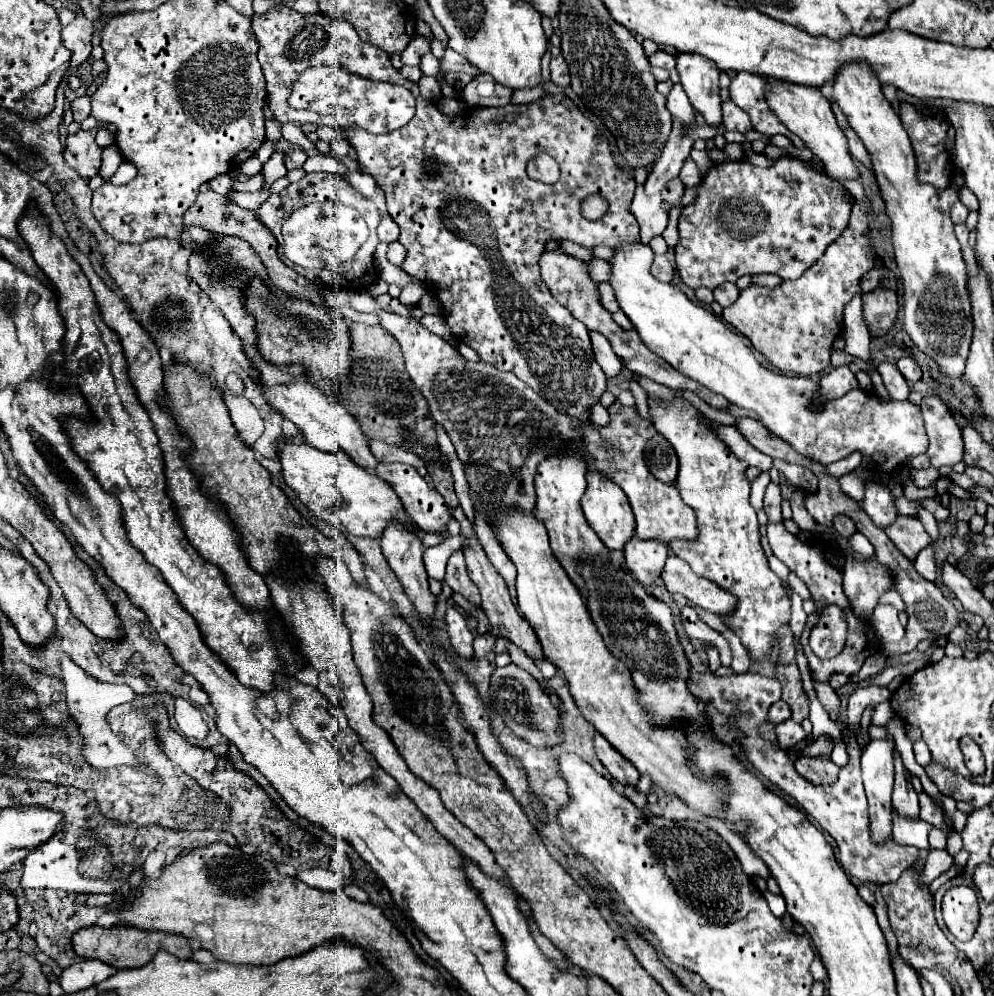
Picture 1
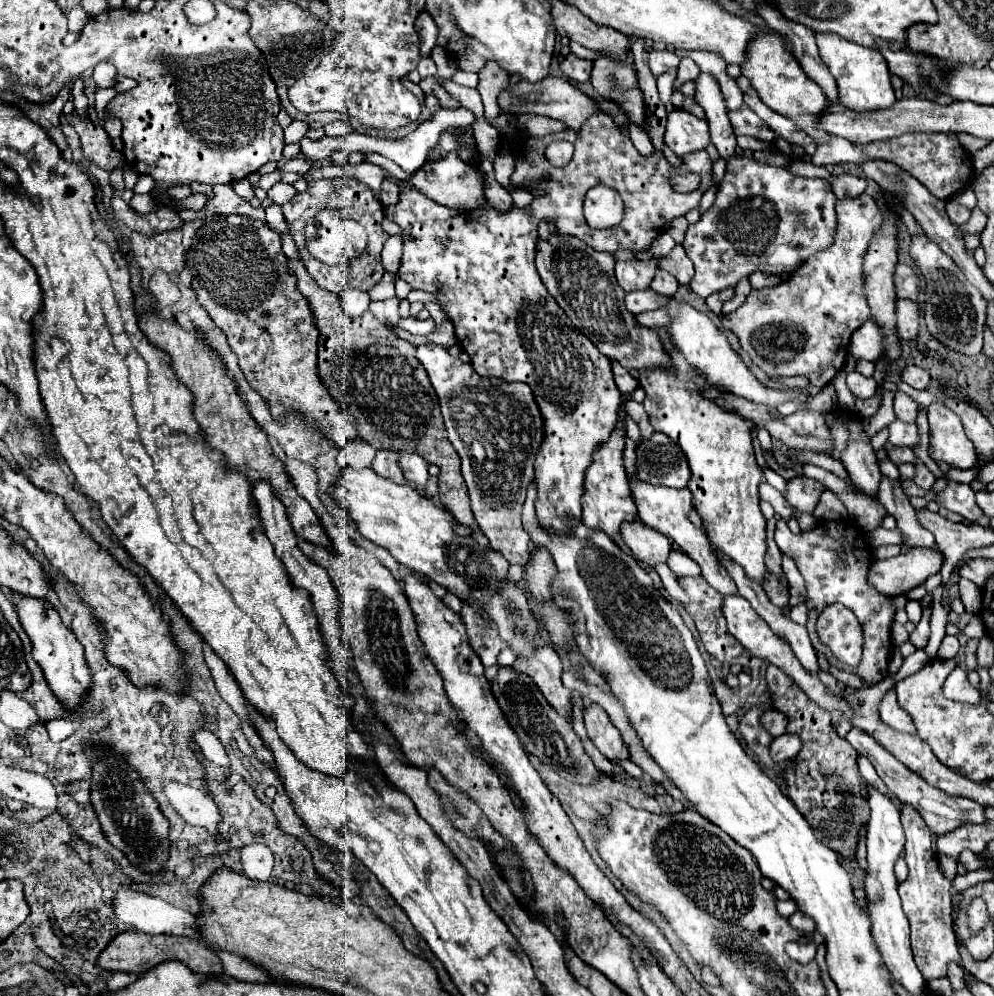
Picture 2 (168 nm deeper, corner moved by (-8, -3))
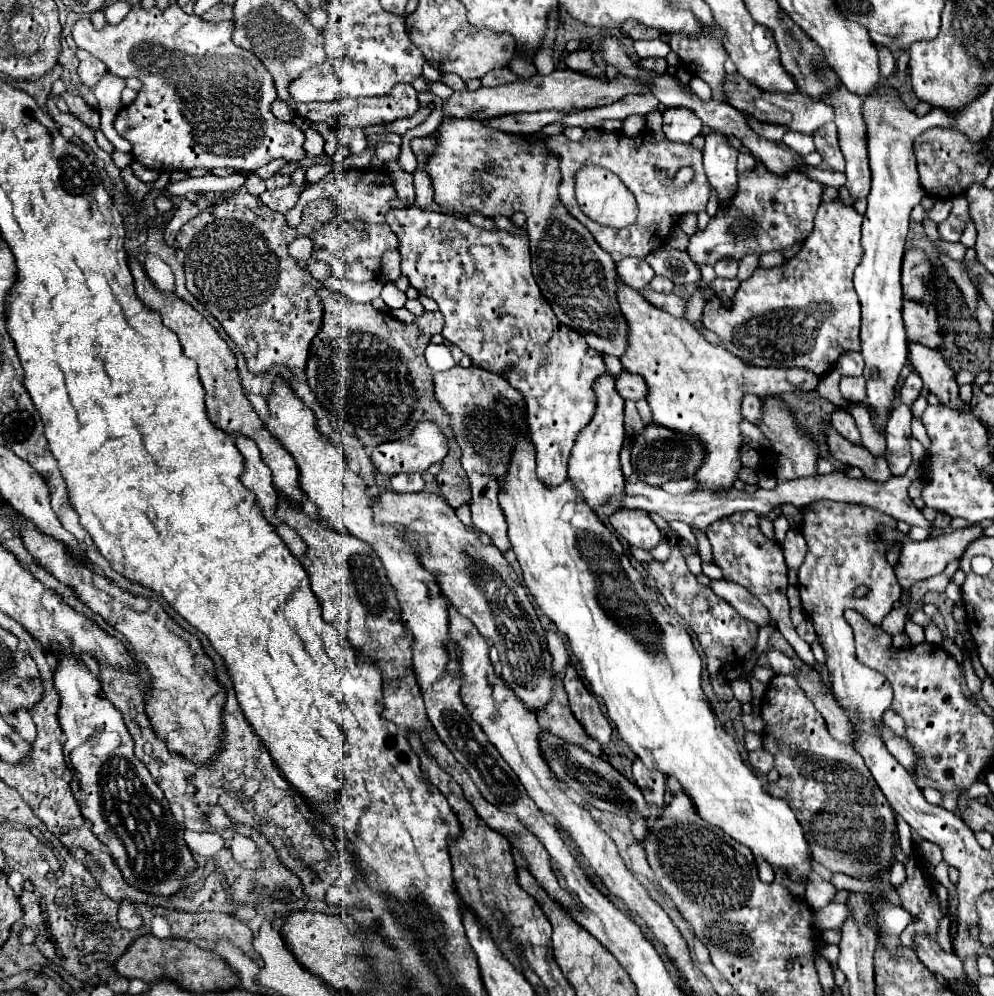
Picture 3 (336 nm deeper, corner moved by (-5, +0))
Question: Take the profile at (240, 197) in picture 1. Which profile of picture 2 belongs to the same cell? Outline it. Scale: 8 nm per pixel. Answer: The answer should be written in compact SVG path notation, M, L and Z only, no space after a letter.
M271 204L269 208L265 208L265 212L267 212L267 222L273 226L273 230L287 232L287 224L285 224L285 218L281 214L281 206L279 204Z

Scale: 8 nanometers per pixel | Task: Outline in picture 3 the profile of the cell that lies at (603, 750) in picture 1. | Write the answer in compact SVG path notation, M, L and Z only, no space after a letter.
M570 663L564 671L562 681L564 681L564 689L566 689L568 699L570 699L570 709L576 715L576 719L580 721L580 725L600 745L608 745L610 735L612 735L610 721L604 717L598 699L586 689L584 681L580 679L580 675L576 673L576 669Z

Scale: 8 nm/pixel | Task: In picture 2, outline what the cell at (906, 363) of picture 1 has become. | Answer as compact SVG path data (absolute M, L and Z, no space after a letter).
M907 366L907 368L903 368L901 378L903 378L909 386L913 386L913 388L917 388L917 390L925 390L925 388L929 386L929 382L931 382L929 372L923 370L923 368L919 368L919 366Z

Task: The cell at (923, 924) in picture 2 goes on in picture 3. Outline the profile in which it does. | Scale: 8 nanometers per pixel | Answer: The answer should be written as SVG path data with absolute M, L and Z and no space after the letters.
M896 851L896 859L906 865L906 873L908 873L906 883L898 887L902 907L918 917L918 921L908 925L906 931L900 935L900 943L904 947L912 947L916 933L926 933L930 939L936 939L938 919L942 917L942 911L940 911L940 903L934 889L928 887L922 875L922 867L916 855L906 857L902 851Z

